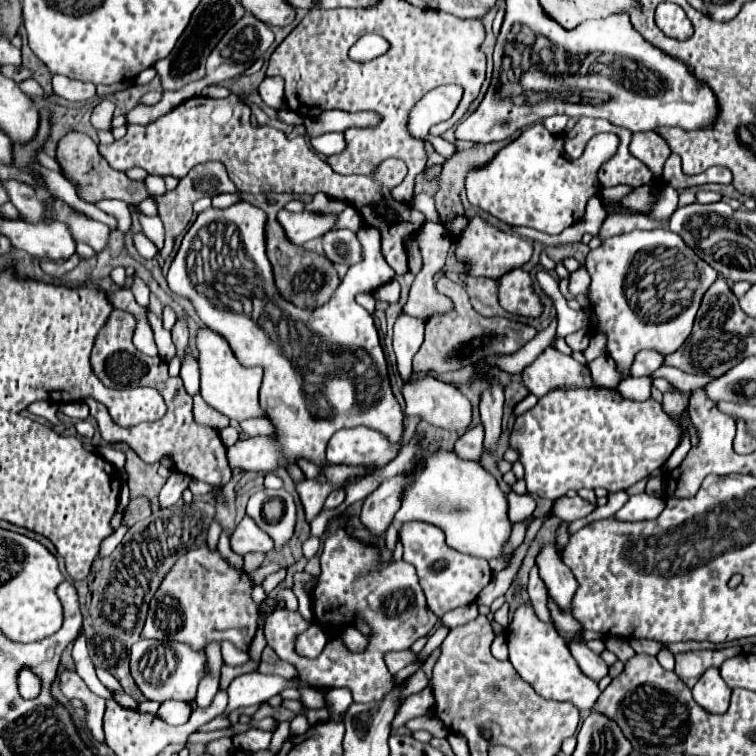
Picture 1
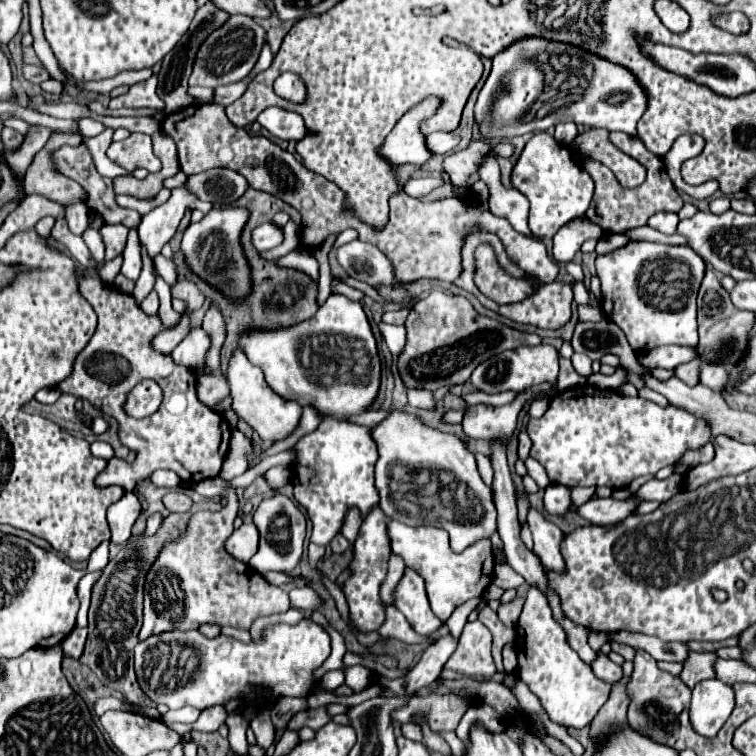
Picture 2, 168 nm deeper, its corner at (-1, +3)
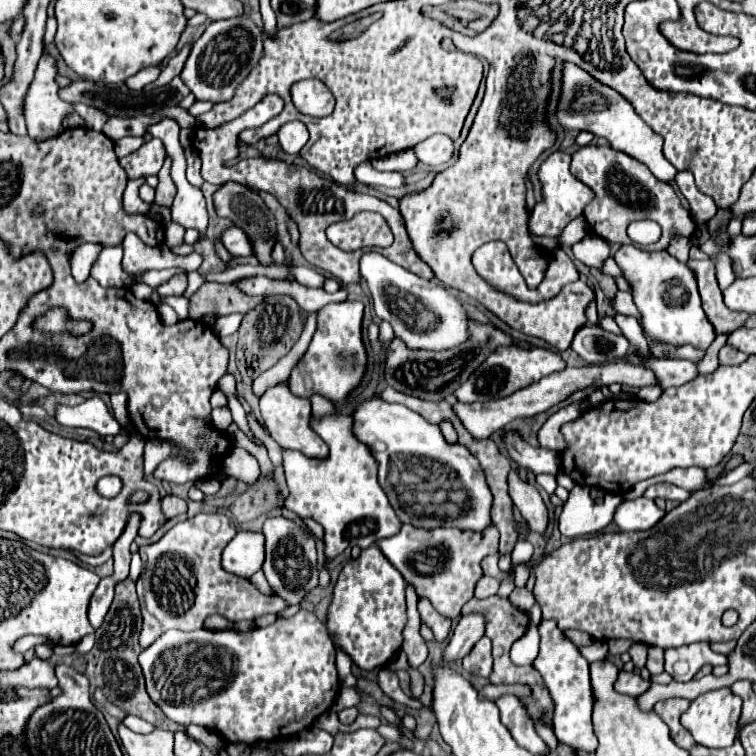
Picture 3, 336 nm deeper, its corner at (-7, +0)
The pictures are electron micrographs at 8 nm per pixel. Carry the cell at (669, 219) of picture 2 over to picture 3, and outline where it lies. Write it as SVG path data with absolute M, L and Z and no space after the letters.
M672 240L672 248L668 248L668 252L676 254L676 258L680 262L686 262L690 246L692 246L692 240Z

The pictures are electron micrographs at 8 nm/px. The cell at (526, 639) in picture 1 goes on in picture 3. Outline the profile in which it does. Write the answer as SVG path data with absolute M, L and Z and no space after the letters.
M552 620L540 622L540 654L534 662L534 668L542 674L550 696L556 702L554 712L554 732L558 740L572 750L594 752L598 742L592 728L592 686L590 686L590 672L586 658L578 652L578 648L564 638L562 630L558 630Z

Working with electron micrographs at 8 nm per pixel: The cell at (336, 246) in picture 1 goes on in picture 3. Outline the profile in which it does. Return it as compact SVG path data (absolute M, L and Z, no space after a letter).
M366 252L362 256L360 272L372 292L376 316L392 324L394 336L402 340L406 348L442 352L468 342L470 316L462 302L452 296L444 286L432 280L418 278L416 274L400 268L398 264L392 264L378 252Z

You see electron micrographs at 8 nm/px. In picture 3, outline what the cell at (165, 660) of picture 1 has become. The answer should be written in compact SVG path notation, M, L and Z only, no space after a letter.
M300 610L288 620L276 620L266 628L254 628L248 632L238 630L196 630L182 632L170 630L162 634L152 646L142 650L140 666L146 678L146 688L152 702L176 724L204 726L230 744L256 744L274 738L290 738L326 712L336 692L340 690L336 672L336 650L314 612Z

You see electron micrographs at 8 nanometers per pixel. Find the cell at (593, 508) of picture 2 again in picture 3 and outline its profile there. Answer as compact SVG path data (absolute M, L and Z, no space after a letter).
M640 496L636 500L624 500L624 504L620 504L620 510L616 510L614 524L622 532L638 532L656 526L664 516L666 510L660 510L654 500Z

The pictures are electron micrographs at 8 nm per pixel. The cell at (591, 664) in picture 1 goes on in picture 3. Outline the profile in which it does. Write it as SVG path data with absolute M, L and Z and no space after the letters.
M620 672L620 680L616 682L616 690L620 694L628 694L628 696L634 696L638 698L640 694L644 694L648 688L650 688L650 680L644 680L640 674L634 674L634 672Z

